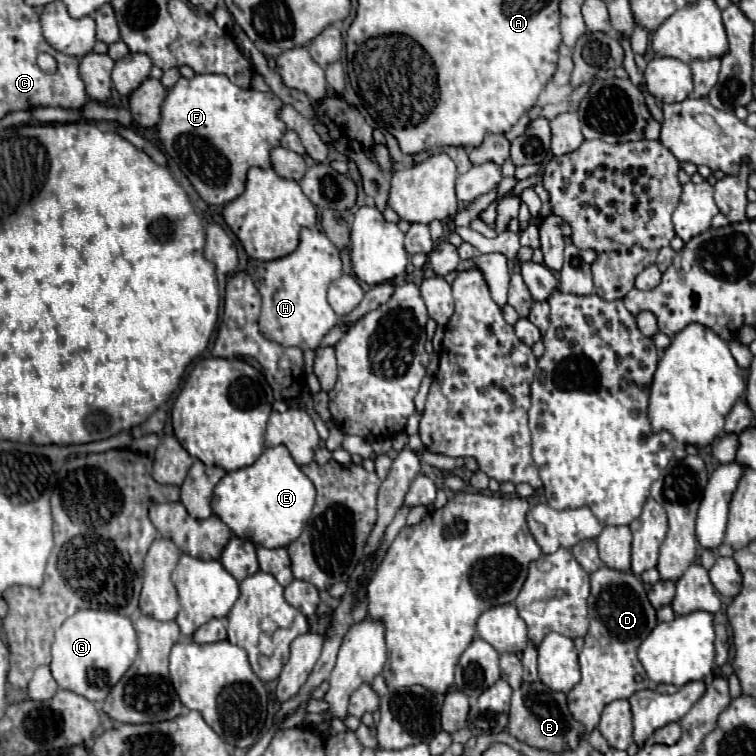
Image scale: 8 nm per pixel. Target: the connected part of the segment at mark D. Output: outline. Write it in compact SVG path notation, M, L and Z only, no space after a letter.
M601 566L591 574L591 596L587 606L589 632L585 636L585 646L579 652L581 680L567 694L567 706L573 718L585 728L585 734L591 734L609 702L629 698L631 694L651 686L641 662L637 660L637 648L655 628L657 618L655 608L649 606L643 582L631 572L613 570L609 566Z

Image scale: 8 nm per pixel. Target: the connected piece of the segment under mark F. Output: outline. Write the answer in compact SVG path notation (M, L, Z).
M195 74L191 80L179 78L179 82L167 92L161 106L161 122L157 126L159 140L165 154L181 168L189 178L193 188L207 204L227 204L235 200L245 188L245 174L251 166L269 168L269 150L279 146L279 138L285 134L287 126L279 118L283 102L273 92L241 90L221 74Z

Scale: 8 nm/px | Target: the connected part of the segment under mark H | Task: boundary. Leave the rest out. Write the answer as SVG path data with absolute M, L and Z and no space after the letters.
M303 228L301 230L301 242L293 254L277 258L277 260L269 260L269 262L249 260L247 274L251 276L251 280L255 282L259 294L261 294L263 310L259 316L259 330L267 340L271 340L271 342L301 340L303 350L305 348L317 348L319 342L323 340L323 336L337 324L339 318L331 310L331 306L327 304L327 288L329 288L331 280L341 276L341 258L339 258L339 250L333 246L333 242L323 232Z

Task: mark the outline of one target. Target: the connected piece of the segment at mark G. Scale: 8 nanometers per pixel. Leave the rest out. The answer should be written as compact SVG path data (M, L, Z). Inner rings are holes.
M77 610L71 618L67 618L55 632L53 642L53 660L51 660L51 674L57 680L59 688L71 690L91 702L103 702L109 690L121 680L127 668L133 664L137 656L137 634L127 616L107 612L107 610Z

